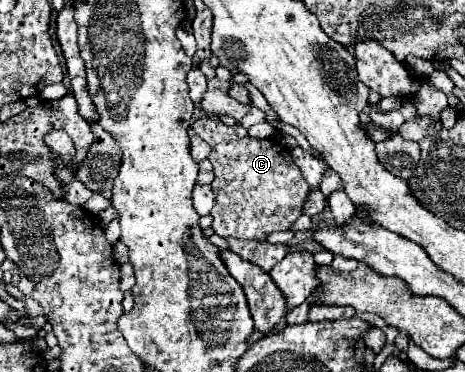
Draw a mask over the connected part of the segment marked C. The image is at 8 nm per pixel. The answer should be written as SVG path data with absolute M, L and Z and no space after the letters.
M200 118L192 124L192 130L212 148L208 158L216 174L212 182L216 204L210 216L214 218L212 228L220 238L266 240L268 232L288 230L296 222L312 186L302 178L282 144L274 138L238 138L230 126L216 118Z

